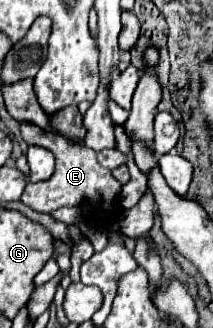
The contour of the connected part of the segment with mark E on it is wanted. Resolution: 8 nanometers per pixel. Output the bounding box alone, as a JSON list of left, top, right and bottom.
[21,121,121,229]

